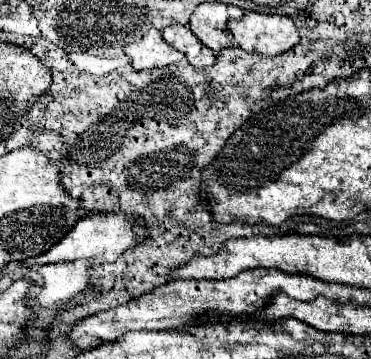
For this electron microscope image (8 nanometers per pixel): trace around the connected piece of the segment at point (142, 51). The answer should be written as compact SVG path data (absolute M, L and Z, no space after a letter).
M156 28L148 30L142 40L128 44L124 50L136 72L150 68L166 68L170 64L180 64L186 60L184 54L164 42L162 32Z

